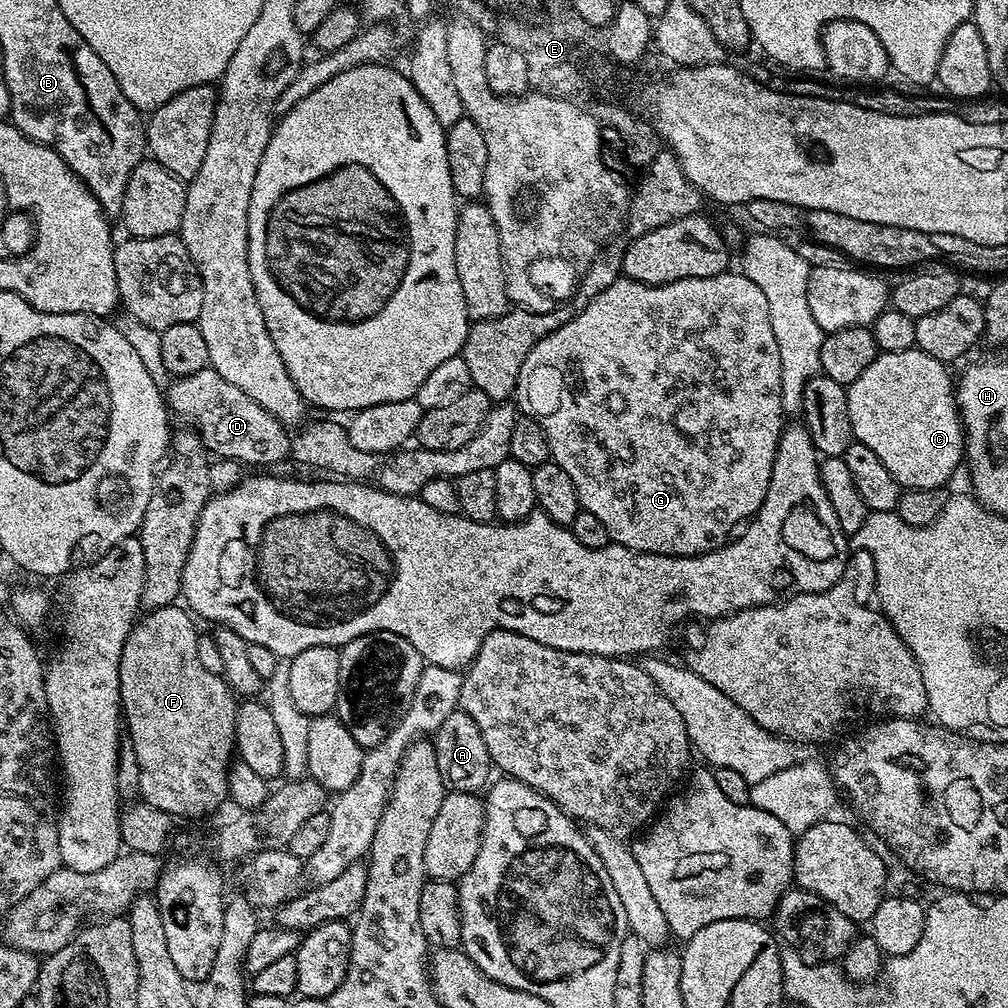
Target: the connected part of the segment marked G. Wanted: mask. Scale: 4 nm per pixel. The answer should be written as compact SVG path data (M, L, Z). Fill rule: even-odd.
M729 270L711 276L710 278L686 278L678 282L670 282L669 284L643 284L637 280L629 280L627 278L618 278L606 290L602 290L602 294L598 294L598 298L594 298L590 302L590 306L586 306L586 310L579 312L570 322L560 327L554 334L547 335L542 338L542 342L538 342L538 346L534 346L534 350L530 350L530 354L526 354L526 362L522 362L522 370L518 374L518 382L516 383L516 391L514 393L514 403L521 413L525 416L533 416L538 422L538 426L542 426L542 430L546 434L546 442L550 446L551 463L562 466L562 470L566 470L566 474L570 474L570 482L574 482L574 490L580 499L580 507L583 511L595 514L596 517L606 526L606 534L609 541L614 544L621 544L624 548L629 548L635 552L649 552L650 554L658 554L659 556L701 556L707 552L712 552L716 548L723 548L729 539L730 530L739 520L747 521L749 518L755 517L756 512L762 506L762 502L768 493L770 486L770 478L772 477L772 467L774 466L774 458L776 457L776 445L782 439L780 427L786 423L786 417L782 408L782 370L779 366L778 345L774 340L773 327L770 326L769 303L766 302L762 290L758 290L758 286L754 286L754 282L750 282L750 278L741 274L739 271ZM612 296L620 296L620 298L634 298L634 296L664 296L664 306L662 310L654 310L654 308L644 308L644 306L614 306L610 304Z

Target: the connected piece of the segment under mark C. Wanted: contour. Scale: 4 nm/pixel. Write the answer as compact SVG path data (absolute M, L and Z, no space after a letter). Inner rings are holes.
M911 348L910 350L898 350L897 352L880 352L874 358L874 362L870 362L870 366L866 366L866 370L862 370L862 375L856 379L853 384L847 385L848 389L848 405L850 406L850 426L855 443L862 446L870 446L870 450L874 450L874 454L878 454L878 459L882 461L882 466L886 466L886 470L890 470L890 474L894 474L894 478L900 483L901 489L909 488L942 488L949 482L948 479L956 472L956 467L961 467L964 455L964 423L960 421L960 407L956 404L956 389L954 387L954 376L948 373L949 365L940 361L936 357L932 357L929 352L923 352L921 348Z

